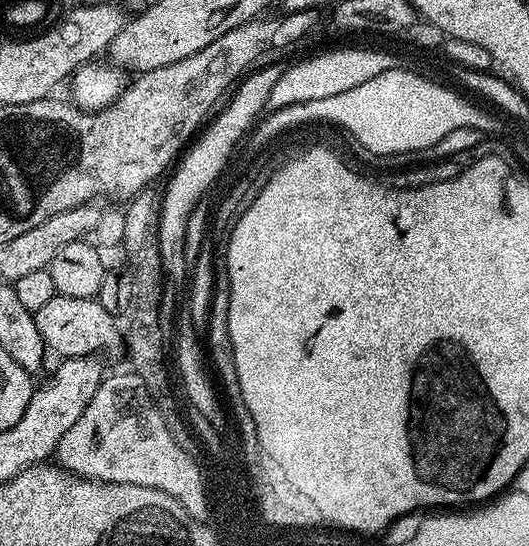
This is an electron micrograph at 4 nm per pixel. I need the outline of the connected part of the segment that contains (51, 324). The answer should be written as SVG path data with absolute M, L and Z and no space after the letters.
M56 294L40 311L34 312L35 324L43 338L44 348L53 350L63 359L78 359L80 357L95 357L106 347L120 342L121 327L116 316L105 313L101 309L98 298L65 297Z

